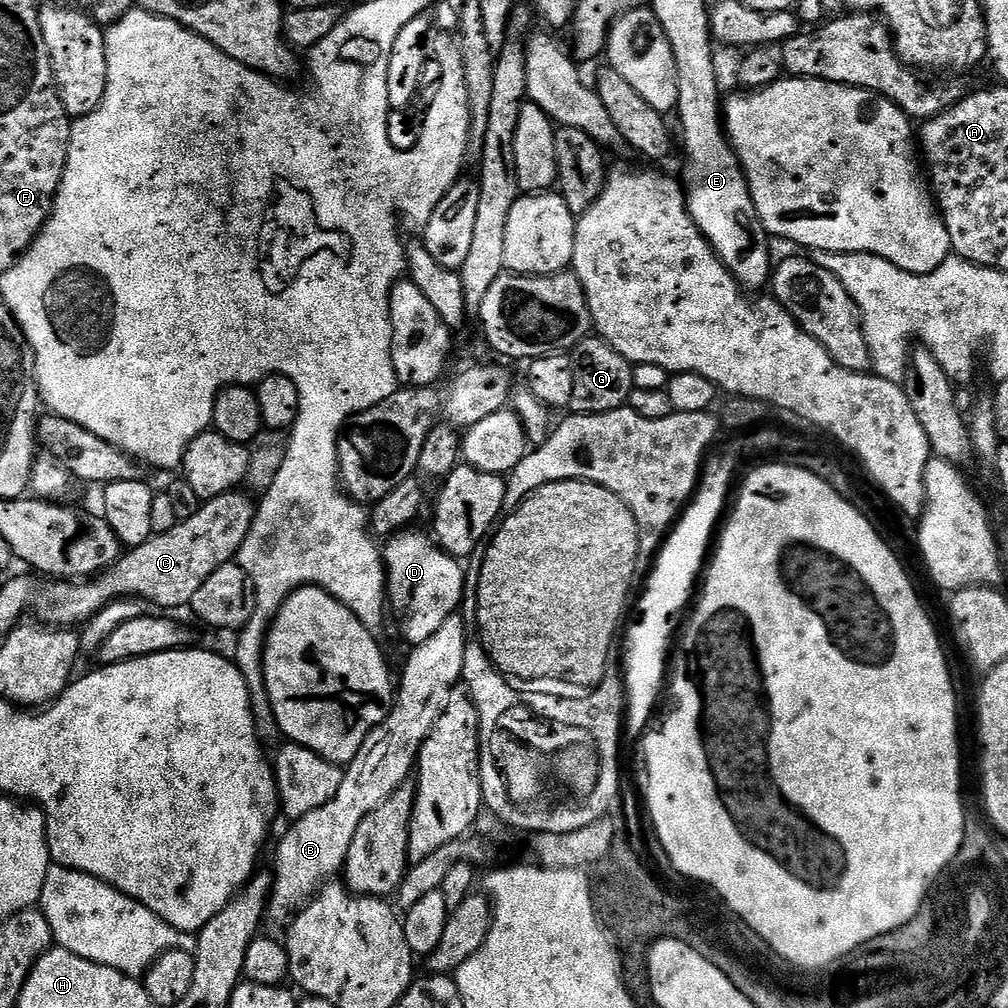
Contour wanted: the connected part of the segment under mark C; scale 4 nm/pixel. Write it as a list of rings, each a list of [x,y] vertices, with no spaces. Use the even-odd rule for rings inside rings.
[[[233,490],[201,503],[194,518],[179,521],[170,530],[155,533],[142,546],[127,549],[112,568],[87,582],[44,582],[48,584],[36,592],[35,619],[60,630],[72,630],[87,624],[107,604],[125,598],[153,600],[160,610],[191,605],[202,582],[223,564],[233,563],[250,534],[254,504],[242,493]]]

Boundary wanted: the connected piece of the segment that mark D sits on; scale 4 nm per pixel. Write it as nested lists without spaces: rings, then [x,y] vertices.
[[[404,530],[393,535],[387,541],[383,549],[384,567],[386,569],[386,600],[390,605],[390,612],[396,615],[396,620],[400,623],[400,632],[409,640],[409,645],[415,646],[426,642],[446,618],[457,615],[464,599],[464,578],[465,569],[460,569],[461,561],[457,557],[443,552],[440,545],[436,543],[431,535],[423,536],[420,532]]]

